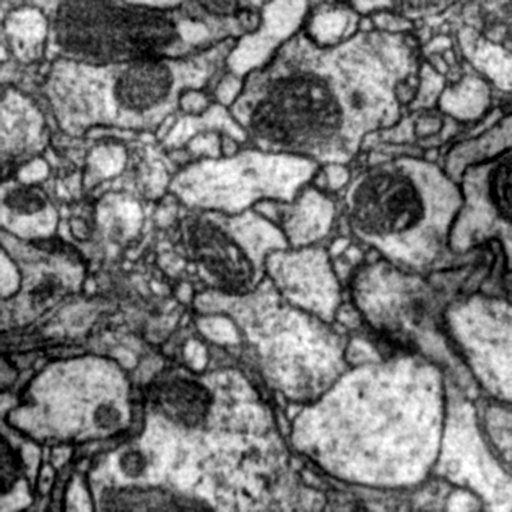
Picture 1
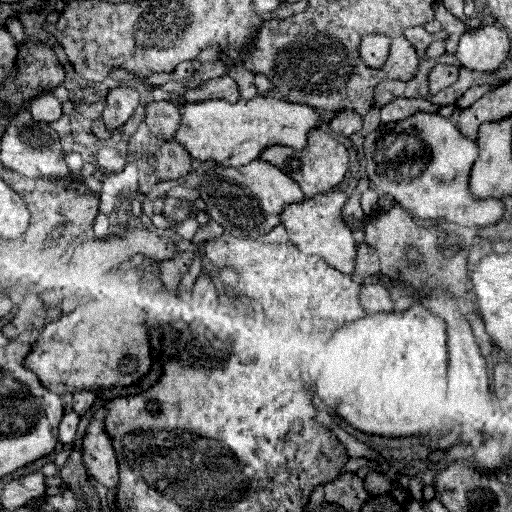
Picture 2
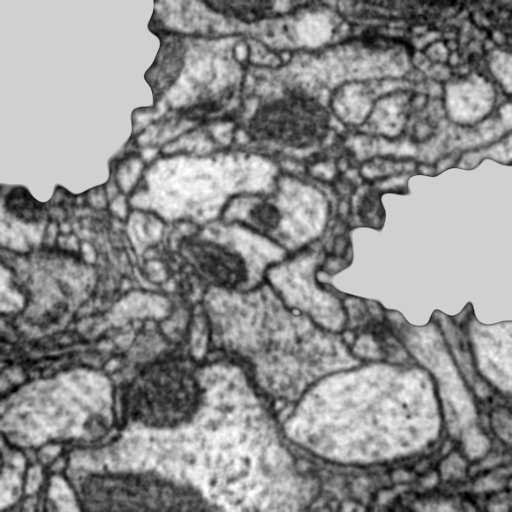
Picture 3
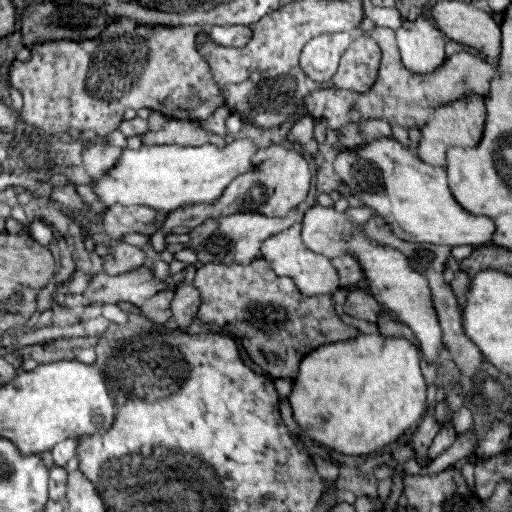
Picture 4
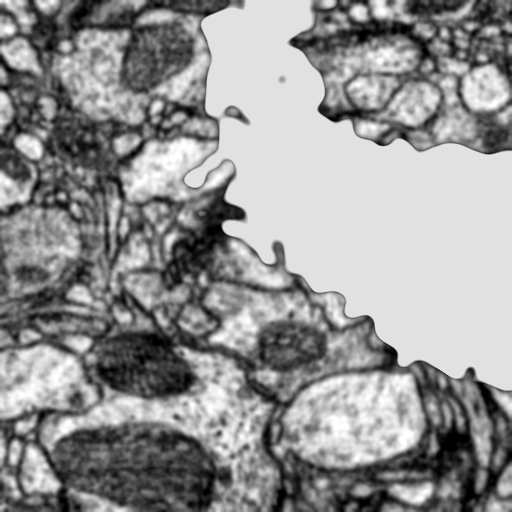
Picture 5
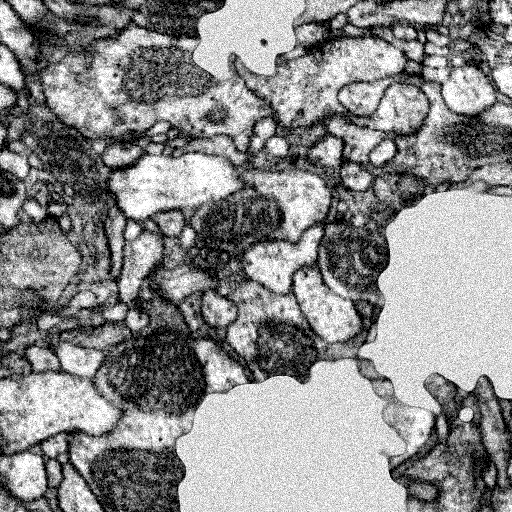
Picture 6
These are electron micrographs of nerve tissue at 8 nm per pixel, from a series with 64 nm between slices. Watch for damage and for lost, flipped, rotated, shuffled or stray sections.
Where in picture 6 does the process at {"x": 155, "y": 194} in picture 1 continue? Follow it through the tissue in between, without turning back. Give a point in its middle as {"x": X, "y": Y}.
{"x": 120, "y": 154}

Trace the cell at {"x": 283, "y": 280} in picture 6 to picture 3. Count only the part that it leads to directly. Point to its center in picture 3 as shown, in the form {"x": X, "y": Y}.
{"x": 230, "y": 256}

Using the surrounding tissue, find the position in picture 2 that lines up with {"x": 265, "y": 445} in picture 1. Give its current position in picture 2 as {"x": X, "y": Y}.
{"x": 289, "y": 396}

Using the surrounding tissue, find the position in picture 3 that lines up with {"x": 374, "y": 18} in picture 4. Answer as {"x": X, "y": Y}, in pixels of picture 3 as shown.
{"x": 421, "y": 67}

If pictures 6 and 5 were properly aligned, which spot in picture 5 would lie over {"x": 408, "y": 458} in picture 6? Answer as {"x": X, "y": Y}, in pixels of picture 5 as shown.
{"x": 392, "y": 454}

